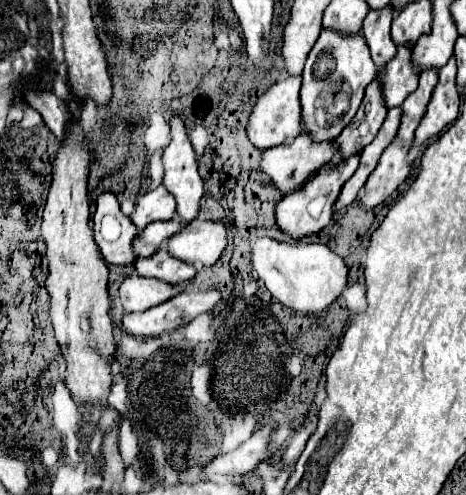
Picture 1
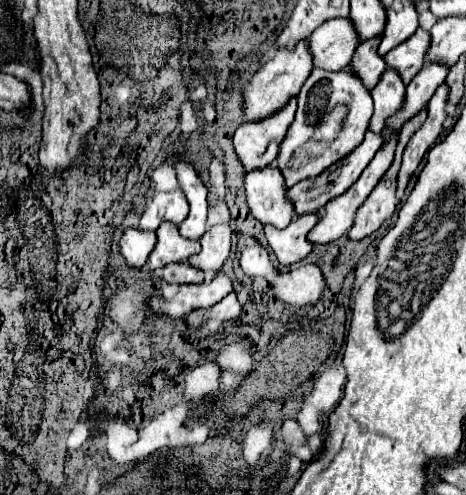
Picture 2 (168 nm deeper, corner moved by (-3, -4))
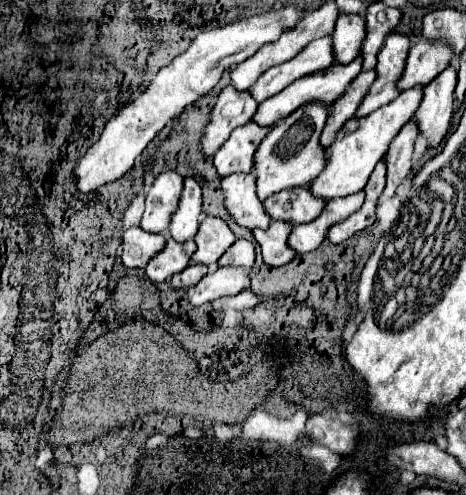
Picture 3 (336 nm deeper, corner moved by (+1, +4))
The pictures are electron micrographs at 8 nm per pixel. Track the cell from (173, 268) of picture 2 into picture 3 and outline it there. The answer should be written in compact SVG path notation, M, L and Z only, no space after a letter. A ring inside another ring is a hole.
M188 264L182 272L178 272L178 274L174 274L170 278L170 284L172 284L172 288L190 288L190 286L196 286L206 272L208 272L208 268L202 266L202 264Z

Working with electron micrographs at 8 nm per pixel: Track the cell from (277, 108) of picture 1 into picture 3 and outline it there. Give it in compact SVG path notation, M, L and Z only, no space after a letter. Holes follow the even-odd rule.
M256 122L236 128L214 154L214 166L218 174L230 176L236 172L252 172L256 150L270 130L272 126L260 126Z

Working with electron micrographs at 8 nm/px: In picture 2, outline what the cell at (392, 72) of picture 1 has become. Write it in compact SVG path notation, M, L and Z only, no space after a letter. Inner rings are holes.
M386 70L384 76L380 76L380 84L372 90L372 100L374 100L374 114L368 124L368 130L372 132L382 132L386 118L390 118L396 110L400 110L404 102L404 82L394 70Z

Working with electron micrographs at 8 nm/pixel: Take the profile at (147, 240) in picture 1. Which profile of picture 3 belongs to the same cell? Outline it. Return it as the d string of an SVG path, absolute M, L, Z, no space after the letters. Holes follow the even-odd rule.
M168 238L164 248L148 262L146 266L146 276L152 282L164 282L170 280L172 274L184 270L190 262L190 256L196 252L196 242L176 242L174 238Z

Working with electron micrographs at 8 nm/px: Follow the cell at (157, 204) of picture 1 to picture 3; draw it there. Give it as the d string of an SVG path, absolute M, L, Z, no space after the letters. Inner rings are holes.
M174 170L156 176L152 188L146 194L146 210L140 226L148 232L166 234L170 220L178 208L182 194L182 176Z

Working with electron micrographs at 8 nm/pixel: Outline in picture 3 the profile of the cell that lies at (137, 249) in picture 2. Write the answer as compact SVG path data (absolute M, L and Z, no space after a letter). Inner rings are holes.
M132 226L122 234L122 262L126 268L144 268L148 260L164 248L164 234L144 232L140 226Z

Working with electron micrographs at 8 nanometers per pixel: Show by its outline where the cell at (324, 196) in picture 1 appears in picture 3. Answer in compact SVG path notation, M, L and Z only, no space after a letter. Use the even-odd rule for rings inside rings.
M272 220L268 230L256 228L252 232L262 248L262 258L268 266L284 266L296 256L296 250L288 244L290 232L292 232L292 224L284 220Z

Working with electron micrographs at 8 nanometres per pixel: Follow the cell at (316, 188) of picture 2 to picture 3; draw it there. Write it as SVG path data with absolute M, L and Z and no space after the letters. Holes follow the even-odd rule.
M298 186L282 190L264 200L264 208L274 220L286 220L292 224L312 222L326 208L328 200L314 196L310 186Z

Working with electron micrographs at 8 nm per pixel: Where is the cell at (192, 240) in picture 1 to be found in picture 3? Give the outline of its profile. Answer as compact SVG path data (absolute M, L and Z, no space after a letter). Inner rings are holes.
M208 216L206 220L200 222L198 234L194 242L198 244L198 250L192 256L192 262L196 264L206 264L206 266L216 266L218 258L224 254L234 244L236 236L228 228L228 224L218 218L218 216Z

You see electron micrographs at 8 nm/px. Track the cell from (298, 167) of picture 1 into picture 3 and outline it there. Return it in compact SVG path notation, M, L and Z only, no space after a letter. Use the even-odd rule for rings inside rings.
M232 174L222 180L226 192L226 208L232 218L250 230L268 228L272 218L264 210L264 202L256 194L254 174Z

